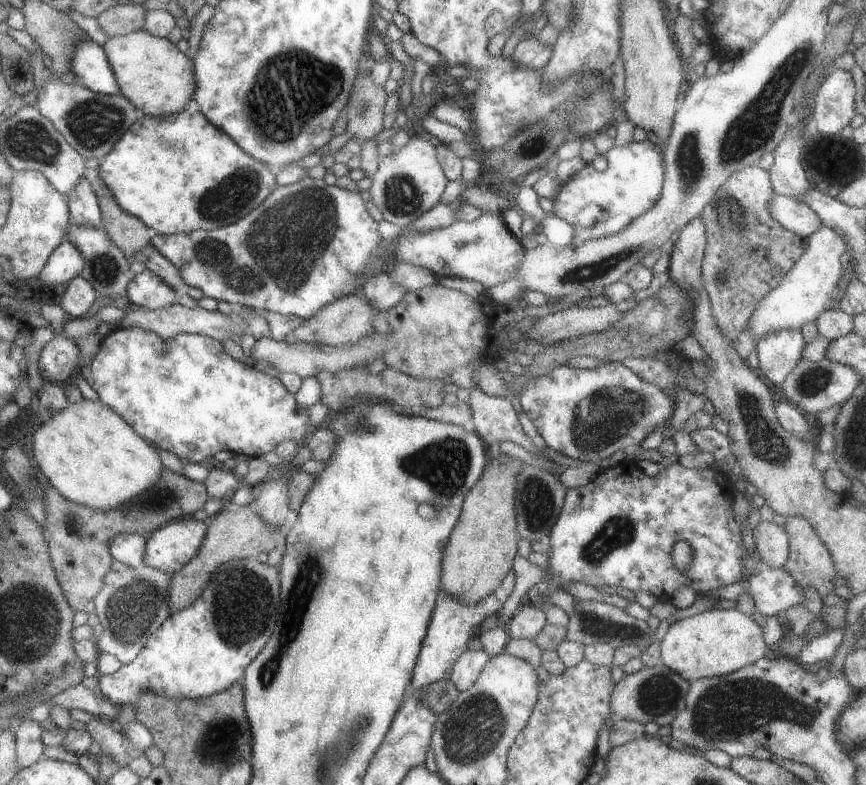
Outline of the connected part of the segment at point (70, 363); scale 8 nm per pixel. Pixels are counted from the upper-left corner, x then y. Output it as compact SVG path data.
M59 329L55 330L54 338L43 347L39 356L39 373L45 381L67 385L72 381L71 374L74 368L77 367L78 357L79 350L75 340L65 338Z

